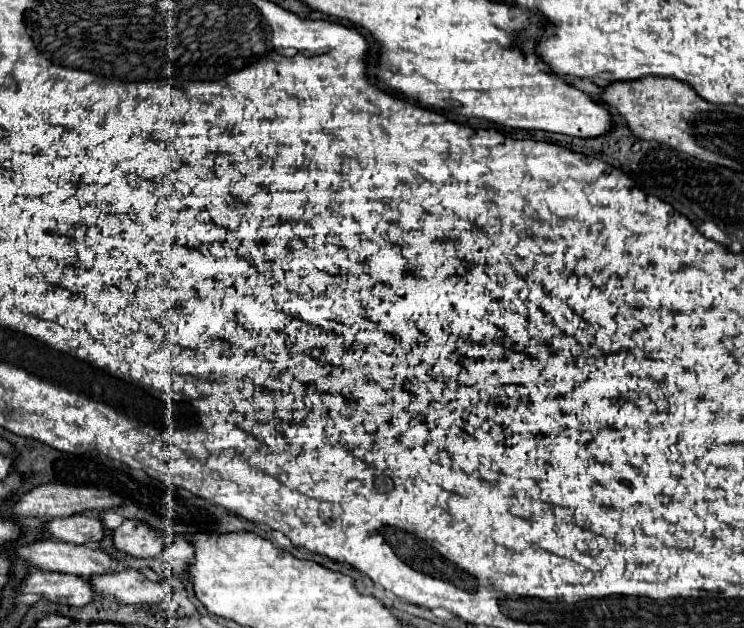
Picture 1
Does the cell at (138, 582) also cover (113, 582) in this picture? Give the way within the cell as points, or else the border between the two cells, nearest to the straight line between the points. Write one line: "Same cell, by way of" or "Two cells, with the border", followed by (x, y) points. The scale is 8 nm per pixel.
Same cell, by way of (126, 579)

